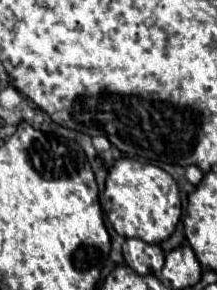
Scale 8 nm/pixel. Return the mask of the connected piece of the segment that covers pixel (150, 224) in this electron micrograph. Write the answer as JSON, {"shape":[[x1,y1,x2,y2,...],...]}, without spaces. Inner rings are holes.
{"shape":[[129,157,117,159,113,163,113,167,109,169,104,195,107,196,104,211,109,222,118,234,126,238,137,237,137,239,143,239,145,243,157,245,157,243,171,237,171,233,175,231,175,225,181,217,181,199,179,199,179,187,175,183,175,179,167,171,163,171,161,167,155,167,155,165,149,165,149,163,139,163,139,161,129,159]]}

